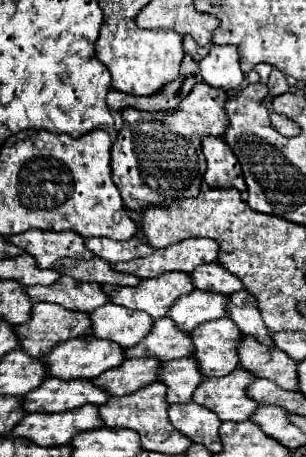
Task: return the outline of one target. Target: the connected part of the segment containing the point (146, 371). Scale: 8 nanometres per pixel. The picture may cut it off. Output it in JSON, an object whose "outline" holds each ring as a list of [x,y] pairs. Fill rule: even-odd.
{"outline":[[[141,357],[141,359],[127,359],[123,365],[105,371],[103,375],[95,377],[95,385],[107,389],[111,395],[121,397],[127,393],[135,393],[137,389],[151,385],[159,377],[159,367],[163,361],[151,359],[151,357]]]}

